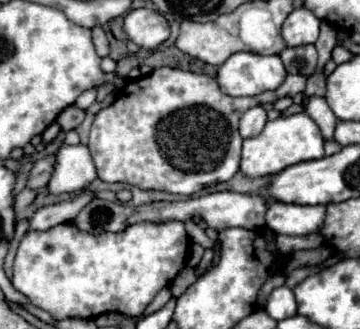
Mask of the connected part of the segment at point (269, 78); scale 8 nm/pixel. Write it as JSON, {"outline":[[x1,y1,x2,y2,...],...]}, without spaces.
{"outline":[[240,51,218,67,216,81,224,93,232,97,246,97,278,89,286,75,288,73,278,55]]}

